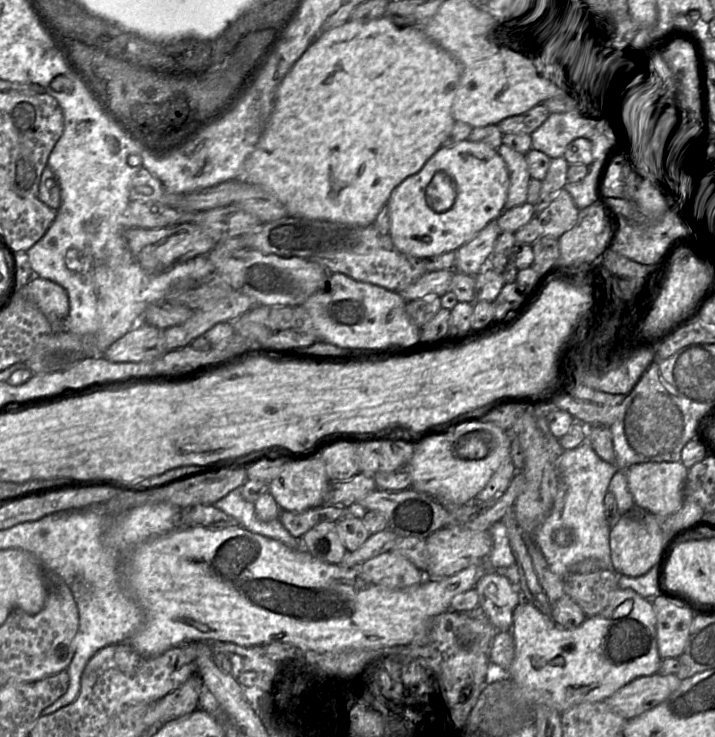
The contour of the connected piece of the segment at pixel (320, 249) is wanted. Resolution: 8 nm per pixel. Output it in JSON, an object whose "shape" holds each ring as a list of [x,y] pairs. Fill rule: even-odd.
{"shape":[[[286,216],[276,221],[262,223],[257,230],[240,236],[243,237],[244,248],[284,258],[304,258],[320,264],[329,274],[341,273],[354,280],[381,286],[396,293],[402,292],[426,273],[424,260],[402,253],[394,245],[390,234],[380,234],[374,224],[359,227],[331,221]]]}

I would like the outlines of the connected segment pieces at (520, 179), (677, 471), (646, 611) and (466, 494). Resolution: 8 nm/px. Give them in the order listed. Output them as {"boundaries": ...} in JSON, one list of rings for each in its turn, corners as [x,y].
{"boundaries":[[[[501,144],[496,151],[505,162],[509,174],[509,187],[504,205],[504,209],[509,210],[527,201],[527,188],[531,176],[524,154],[505,144]]],[[[646,462],[620,470],[625,470],[636,507],[655,515],[672,515],[682,506],[688,474],[682,462]]],[[[632,589],[612,592],[608,605],[574,629],[558,626],[550,616],[522,601],[514,610],[511,634],[514,638],[514,659],[508,669],[508,677],[518,689],[521,705],[549,706],[562,713],[585,702],[601,702],[624,685],[642,676],[658,673],[662,661],[658,653],[656,616],[651,601]]],[[[491,422],[463,423],[456,429],[431,433],[415,441],[414,452],[408,461],[412,476],[410,488],[432,496],[441,505],[463,505],[473,501],[476,495],[485,487],[501,463],[510,454],[510,435]]]]}

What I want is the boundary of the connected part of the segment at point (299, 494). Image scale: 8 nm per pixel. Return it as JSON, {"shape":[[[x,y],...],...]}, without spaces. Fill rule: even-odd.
{"shape":[[[319,459],[288,462],[269,482],[268,493],[282,511],[299,513],[325,504],[331,481]]]}

